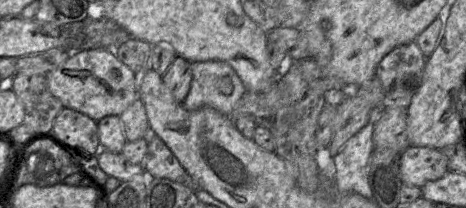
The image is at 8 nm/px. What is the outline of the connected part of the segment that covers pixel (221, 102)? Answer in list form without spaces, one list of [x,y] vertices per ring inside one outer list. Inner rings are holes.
[[[204,61],[191,63],[192,82],[182,106],[189,111],[211,107],[223,114],[229,114],[246,92],[246,88],[236,71],[224,61]],[[220,77],[231,79],[233,90],[225,95],[216,87]]]

